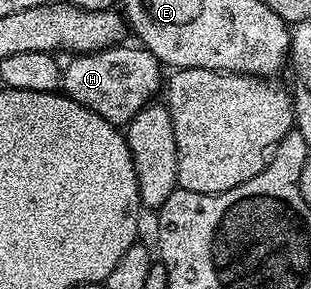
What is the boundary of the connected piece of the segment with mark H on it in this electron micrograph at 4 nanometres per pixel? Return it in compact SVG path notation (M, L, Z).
M115 45L89 55L74 55L71 63L62 67L61 90L66 96L84 105L84 109L92 109L92 113L100 113L104 121L119 129L134 120L140 109L157 96L154 95L157 91L159 94L164 83L163 64L152 52L141 45L126 46Z

